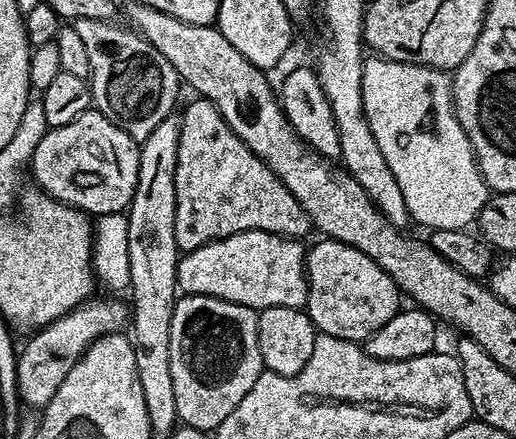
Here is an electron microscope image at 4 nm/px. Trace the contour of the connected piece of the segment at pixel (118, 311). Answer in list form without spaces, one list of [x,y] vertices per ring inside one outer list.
[[[89,298],[54,322],[39,328],[33,334],[36,336],[24,348],[22,346],[19,348],[16,357],[16,388],[20,394],[21,404],[25,408],[47,407],[54,393],[58,393],[62,381],[66,381],[66,373],[74,369],[76,362],[95,339],[123,332],[129,326],[130,307],[127,302],[119,303],[116,299],[96,298]]]

